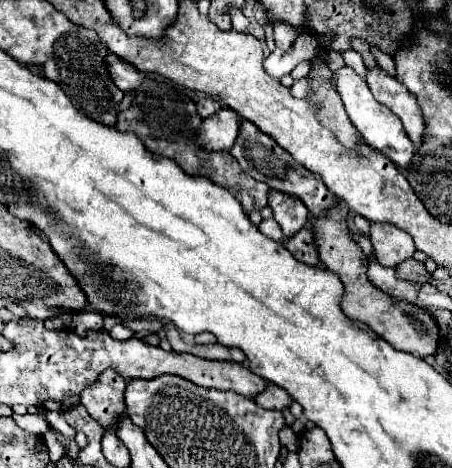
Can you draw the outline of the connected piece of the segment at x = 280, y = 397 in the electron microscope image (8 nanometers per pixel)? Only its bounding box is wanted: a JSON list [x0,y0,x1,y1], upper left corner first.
[254,384,292,410]

